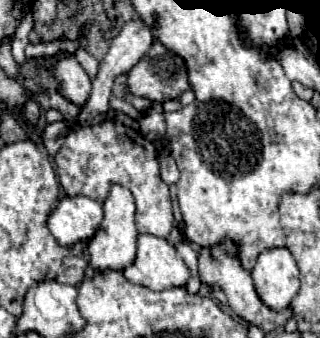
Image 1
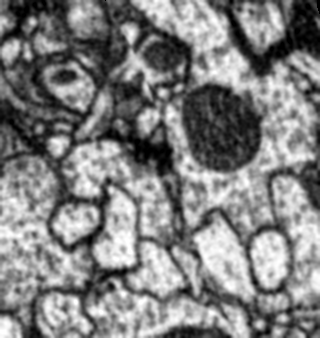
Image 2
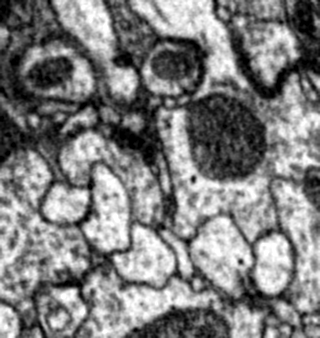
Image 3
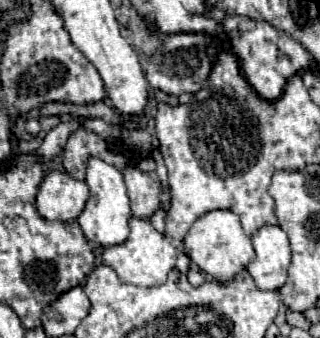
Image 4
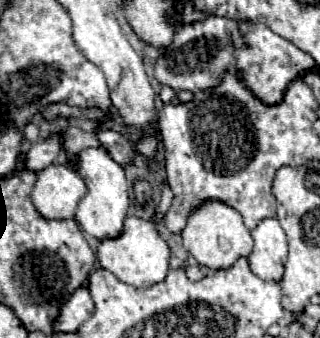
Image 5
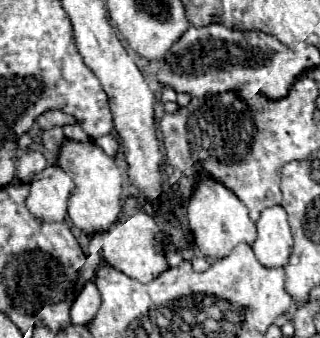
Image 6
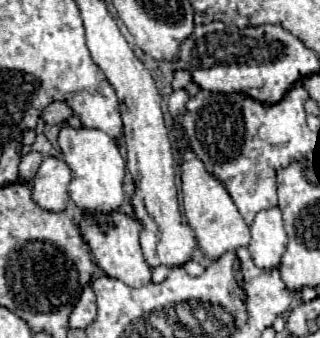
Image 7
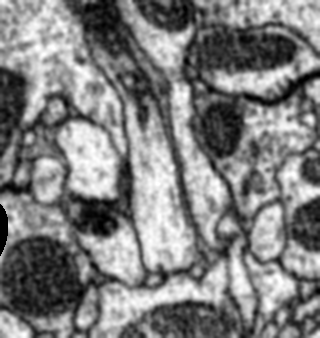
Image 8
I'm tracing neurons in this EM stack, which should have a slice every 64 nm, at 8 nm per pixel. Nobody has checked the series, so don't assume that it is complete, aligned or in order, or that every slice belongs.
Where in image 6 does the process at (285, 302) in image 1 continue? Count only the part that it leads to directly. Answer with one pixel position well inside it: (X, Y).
(274, 242)

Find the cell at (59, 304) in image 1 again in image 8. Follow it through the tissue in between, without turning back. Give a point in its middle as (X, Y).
(88, 314)

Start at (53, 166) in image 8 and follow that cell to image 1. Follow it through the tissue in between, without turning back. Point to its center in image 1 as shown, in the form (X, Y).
(75, 219)

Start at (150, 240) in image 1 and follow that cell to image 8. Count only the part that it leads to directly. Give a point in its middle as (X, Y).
(110, 239)

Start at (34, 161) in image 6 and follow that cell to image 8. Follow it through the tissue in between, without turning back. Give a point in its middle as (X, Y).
(22, 176)

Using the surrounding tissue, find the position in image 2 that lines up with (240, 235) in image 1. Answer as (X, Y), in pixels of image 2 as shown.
(235, 225)

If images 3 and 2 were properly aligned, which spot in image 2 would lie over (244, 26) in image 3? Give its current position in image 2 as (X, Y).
(239, 16)

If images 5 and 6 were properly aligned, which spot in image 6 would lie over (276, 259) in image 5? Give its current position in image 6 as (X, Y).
(281, 253)

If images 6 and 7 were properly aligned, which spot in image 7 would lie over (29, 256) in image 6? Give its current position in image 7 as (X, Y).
(34, 250)

